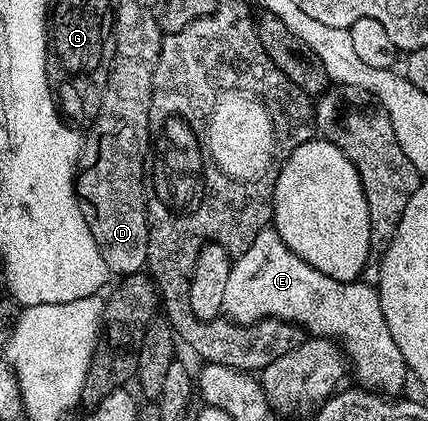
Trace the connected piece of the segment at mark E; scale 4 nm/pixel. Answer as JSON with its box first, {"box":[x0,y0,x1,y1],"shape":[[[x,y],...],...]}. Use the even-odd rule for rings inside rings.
{"box":[223,226,408,398],"shape":[[[268,226],[264,230],[260,230],[260,234],[256,234],[256,242],[252,242],[252,246],[248,246],[248,250],[244,250],[242,256],[237,257],[230,265],[230,273],[228,274],[228,283],[224,293],[223,313],[235,324],[255,324],[257,320],[288,320],[299,324],[311,337],[324,336],[337,342],[342,351],[346,353],[349,367],[352,369],[354,376],[361,387],[377,392],[383,396],[391,398],[397,397],[398,392],[405,386],[408,381],[408,369],[404,362],[404,354],[400,354],[400,346],[396,346],[396,338],[392,338],[392,330],[388,330],[388,322],[384,322],[384,310],[380,310],[380,298],[378,297],[378,289],[373,283],[362,284],[361,279],[357,280],[337,280],[336,278],[328,278],[328,274],[320,274],[320,270],[316,270],[316,266],[310,266],[308,262],[304,262],[304,258],[300,258],[292,250],[288,250],[288,246],[280,238],[280,234],[273,226]]]}

